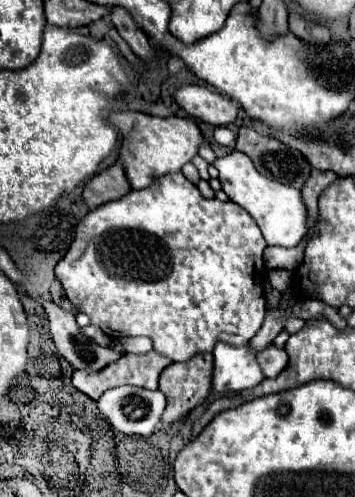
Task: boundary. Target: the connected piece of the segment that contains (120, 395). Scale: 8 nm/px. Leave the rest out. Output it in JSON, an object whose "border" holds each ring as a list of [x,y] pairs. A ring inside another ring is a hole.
{"border":[[[122,385],[122,387],[114,387],[108,389],[98,401],[98,411],[100,415],[120,433],[124,435],[152,435],[162,413],[166,407],[166,397],[160,391],[148,391],[142,387],[134,387],[134,385]]]}

